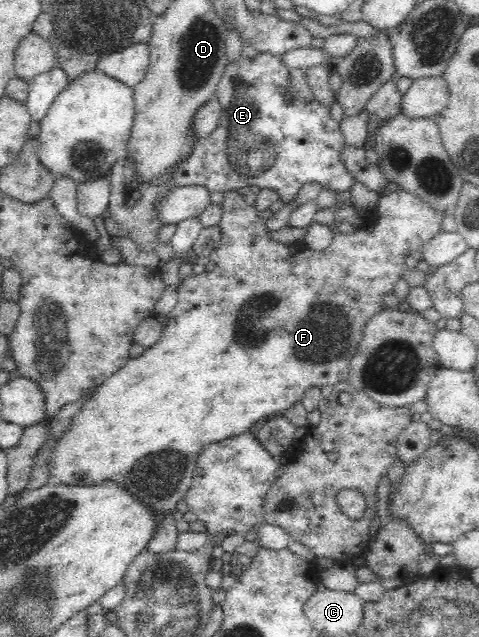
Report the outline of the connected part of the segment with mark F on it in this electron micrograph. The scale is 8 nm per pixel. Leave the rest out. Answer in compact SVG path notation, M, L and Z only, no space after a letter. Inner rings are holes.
M406 190L380 194L378 203L374 206L364 217L364 222L356 227L354 232L343 234L338 231L334 234L330 246L326 246L322 251L314 251L308 248L303 241L300 241L299 248L294 244L286 246L285 243L275 241L270 237L265 220L258 216L256 209L246 204L244 197L236 191L224 193L224 202L221 204L221 222L218 224L221 231L220 244L209 256L209 260L216 264L214 270L200 274L192 272L190 276L182 279L180 285L176 286L177 302L168 314L169 319L160 342L156 342L152 348L145 350L142 356L132 358L132 360L128 359L126 366L122 366L116 374L112 374L112 378L101 383L94 394L87 399L70 428L62 434L54 446L54 458L49 463L51 480L70 486L86 486L86 484L92 486L102 480L118 482L120 486L128 488L134 496L151 506L157 516L161 516L156 532L148 543L148 551L154 554L164 554L176 549L179 533L176 529L177 521L174 519L176 502L184 498L184 494L188 492L188 488L192 484L196 458L202 452L202 448L206 444L220 442L224 438L248 432L262 418L268 419L281 415L297 402L301 402L303 394L309 388L334 386L336 383L346 381L349 377L350 361L362 340L367 320L386 307L385 297L394 294L395 285L400 278L403 278L405 268L408 266L406 258L412 256L413 252L423 252L425 244L443 231L442 224L448 214L432 209L431 204Z

